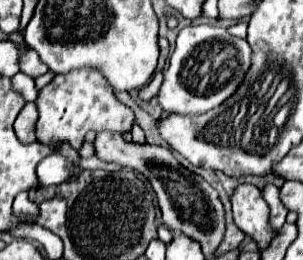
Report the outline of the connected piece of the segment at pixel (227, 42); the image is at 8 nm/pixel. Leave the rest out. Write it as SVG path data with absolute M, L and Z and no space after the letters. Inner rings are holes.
M186 26L180 30L176 48L164 70L164 82L160 86L160 106L166 112L198 116L230 98L242 84L250 70L252 48L244 38L228 34L220 26Z

